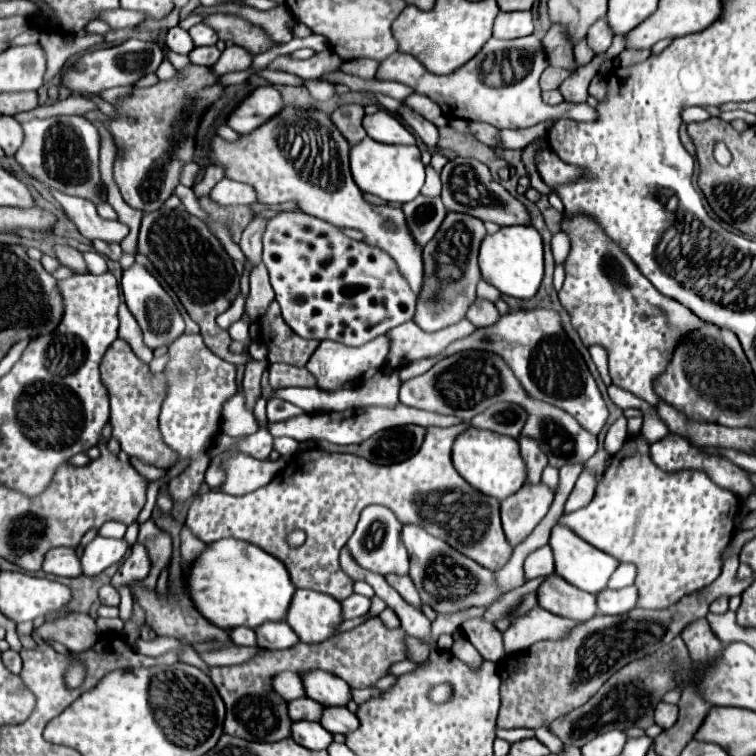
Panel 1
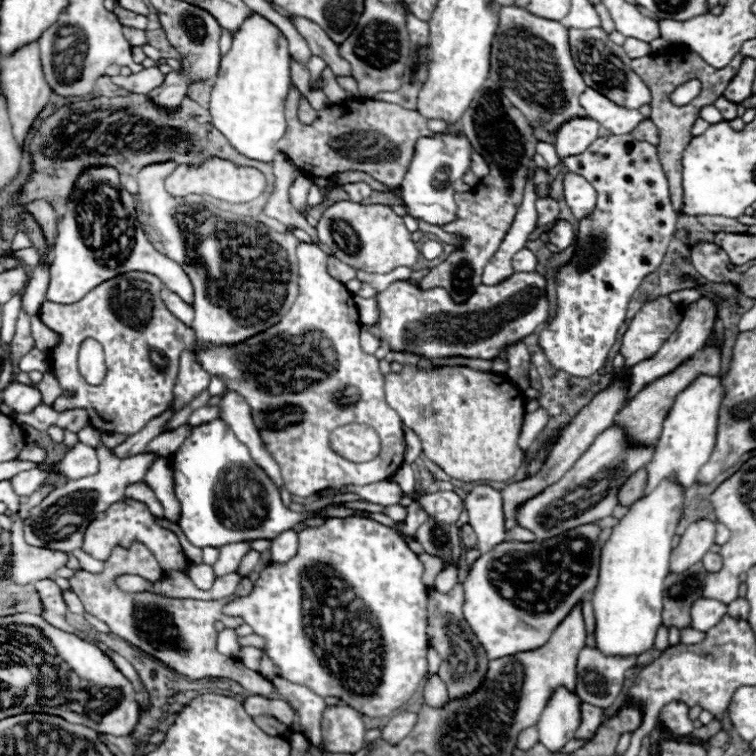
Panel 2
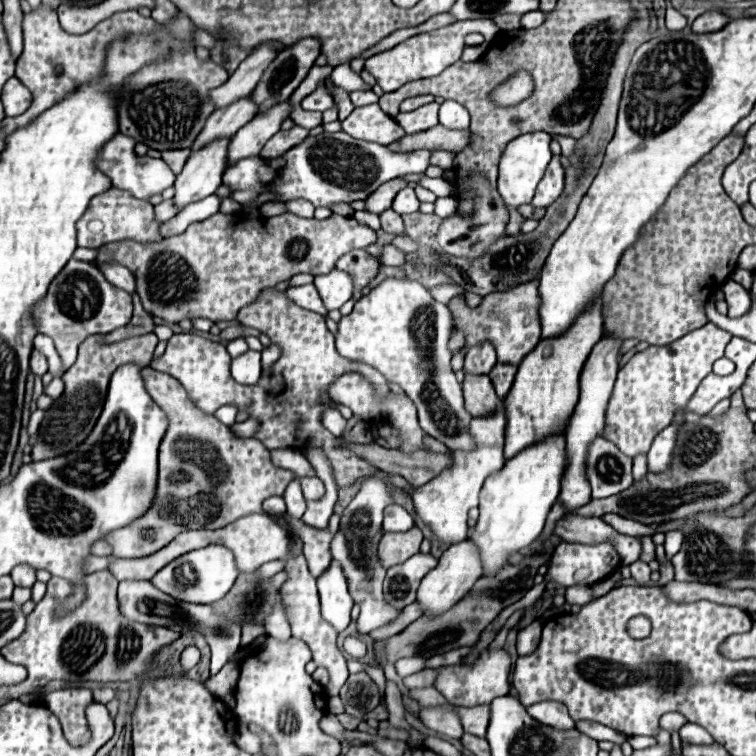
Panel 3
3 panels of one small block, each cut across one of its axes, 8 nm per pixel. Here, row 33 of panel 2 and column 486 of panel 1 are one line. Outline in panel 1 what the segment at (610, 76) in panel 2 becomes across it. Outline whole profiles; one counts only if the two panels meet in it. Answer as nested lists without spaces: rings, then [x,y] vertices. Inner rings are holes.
[[[404,524],[402,540],[410,554],[410,578],[424,604],[432,606],[436,612],[456,612],[468,606],[490,606],[498,598],[498,590],[492,588],[492,572],[474,560],[466,558],[462,552],[452,550],[442,538],[426,534],[422,526]]]

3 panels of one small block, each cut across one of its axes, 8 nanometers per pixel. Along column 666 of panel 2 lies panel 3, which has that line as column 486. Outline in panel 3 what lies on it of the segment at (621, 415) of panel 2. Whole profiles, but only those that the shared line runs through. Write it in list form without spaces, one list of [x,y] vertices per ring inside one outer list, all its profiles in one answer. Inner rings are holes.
[[[464,376],[464,408],[472,416],[488,416],[498,404],[500,398],[488,376]]]

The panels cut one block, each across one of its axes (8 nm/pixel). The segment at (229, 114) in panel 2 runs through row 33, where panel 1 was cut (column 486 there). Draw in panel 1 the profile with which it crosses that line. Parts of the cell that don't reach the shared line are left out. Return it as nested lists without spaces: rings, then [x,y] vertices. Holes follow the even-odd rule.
[[[506,226],[496,234],[488,234],[480,246],[482,278],[496,286],[502,294],[530,300],[536,296],[544,278],[544,246],[534,226]]]

